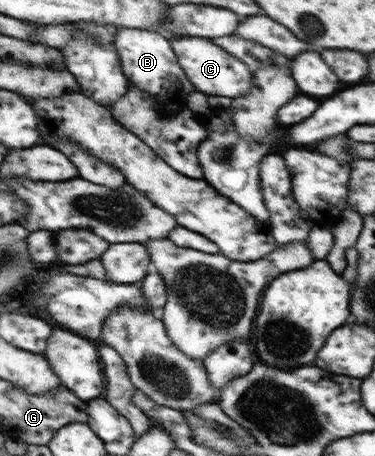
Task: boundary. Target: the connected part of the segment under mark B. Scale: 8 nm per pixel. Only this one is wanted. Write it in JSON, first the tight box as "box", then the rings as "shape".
{"box":[113,27,195,117],"shape":[[[119,27],[113,45],[117,49],[128,86],[135,85],[135,88],[145,91],[147,97],[153,101],[157,113],[161,113],[163,117],[165,115],[170,117],[173,113],[187,108],[187,97],[191,91],[195,91],[195,88],[185,76],[185,72],[181,70],[177,55],[171,50],[170,38],[163,38],[161,33],[149,29]]]}

